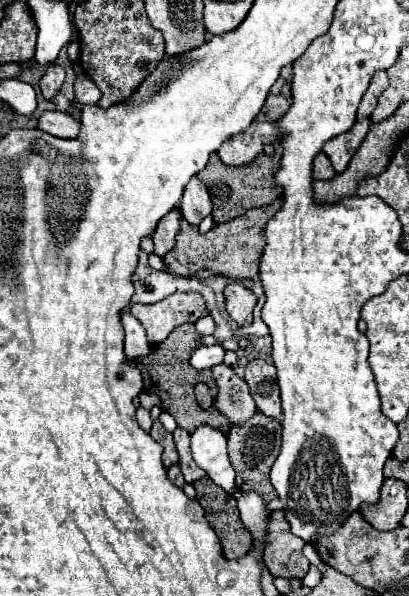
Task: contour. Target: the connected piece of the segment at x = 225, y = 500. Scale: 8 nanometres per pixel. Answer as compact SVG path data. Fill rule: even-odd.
M208 476L194 482L194 488L196 488L196 498L206 512L208 524L220 538L224 556L228 560L242 558L252 546L252 534L240 520L236 498L232 494L226 494Z

